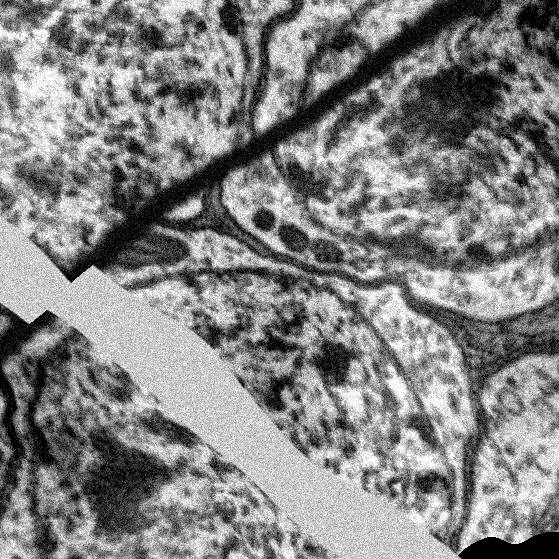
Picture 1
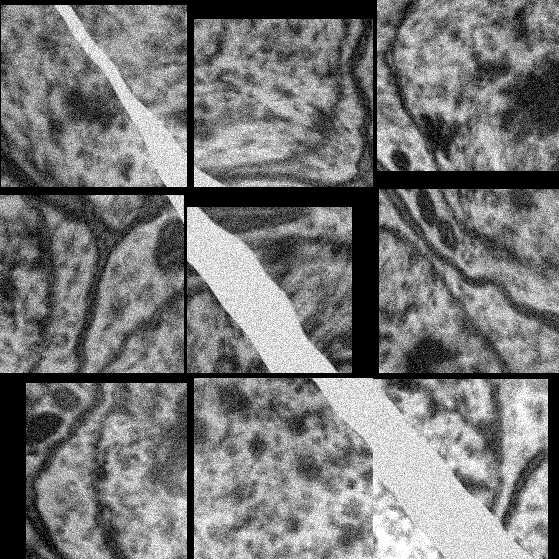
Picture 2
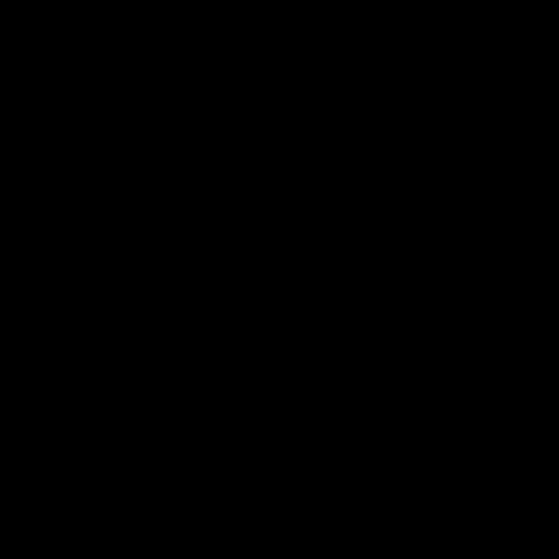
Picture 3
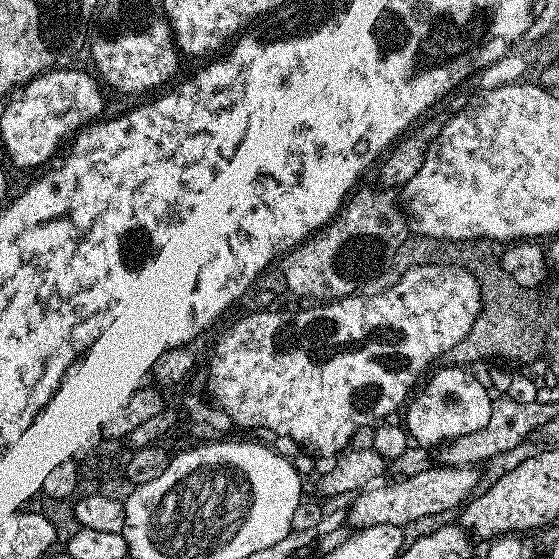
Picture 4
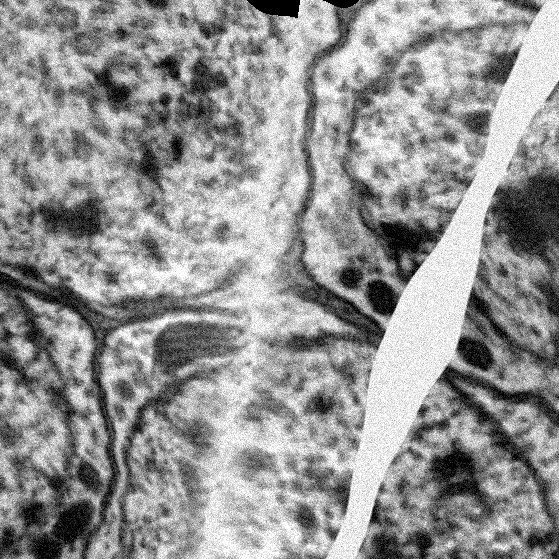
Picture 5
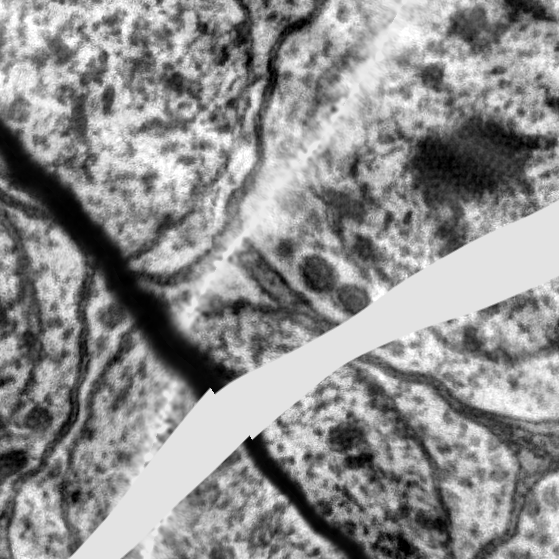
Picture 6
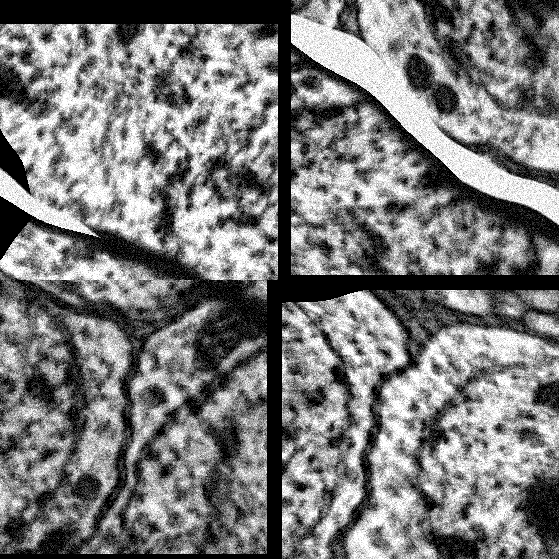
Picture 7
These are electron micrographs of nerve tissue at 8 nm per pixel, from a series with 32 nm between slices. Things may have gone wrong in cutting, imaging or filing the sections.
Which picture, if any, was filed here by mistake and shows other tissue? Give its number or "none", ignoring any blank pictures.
4

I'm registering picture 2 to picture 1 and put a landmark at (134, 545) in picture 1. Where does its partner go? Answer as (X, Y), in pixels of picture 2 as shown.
(169, 507)

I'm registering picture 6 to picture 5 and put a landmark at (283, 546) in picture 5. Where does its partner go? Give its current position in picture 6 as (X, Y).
(260, 508)

